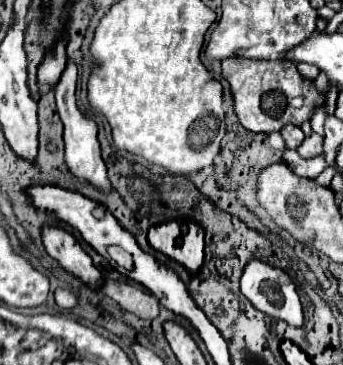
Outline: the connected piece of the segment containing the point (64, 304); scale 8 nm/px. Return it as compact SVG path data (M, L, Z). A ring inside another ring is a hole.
M56 288L54 298L56 298L56 304L60 308L70 310L70 308L76 308L78 306L78 296L70 288Z

